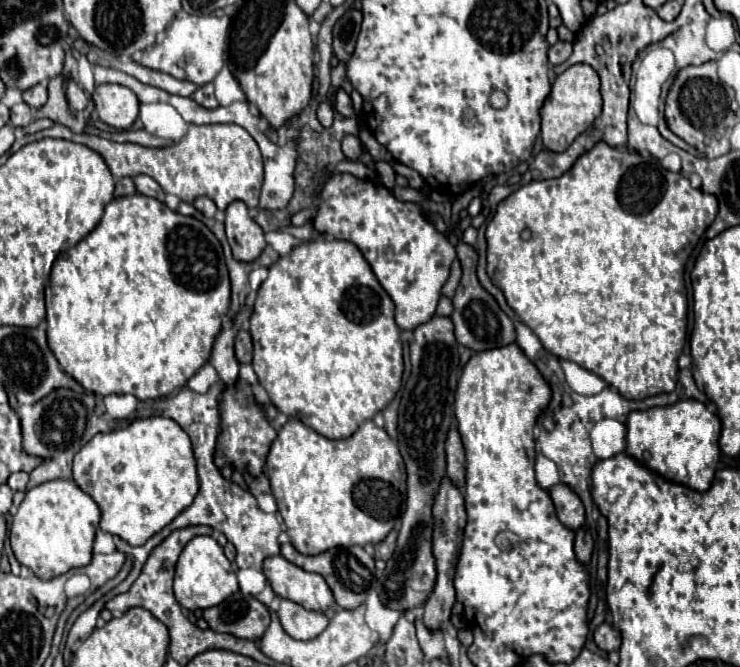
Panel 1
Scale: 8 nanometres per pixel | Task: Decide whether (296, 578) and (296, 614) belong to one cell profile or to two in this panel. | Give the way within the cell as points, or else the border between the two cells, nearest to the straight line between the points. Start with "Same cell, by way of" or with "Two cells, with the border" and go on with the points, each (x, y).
Two cells, with the border (281, 598), (290, 599), (290, 601), (295, 601), (296, 603), (303, 605), (306, 609), (311, 609), (312, 611), (323, 611), (329, 613)

